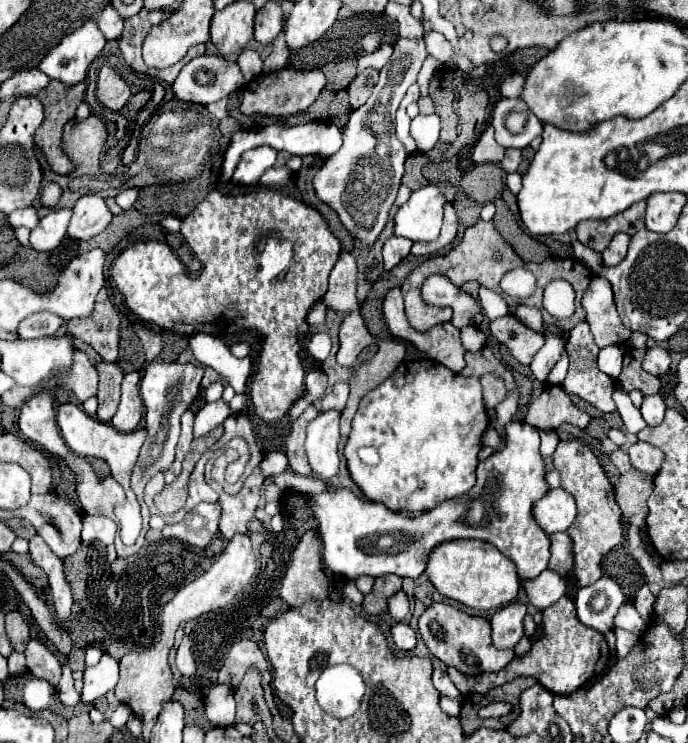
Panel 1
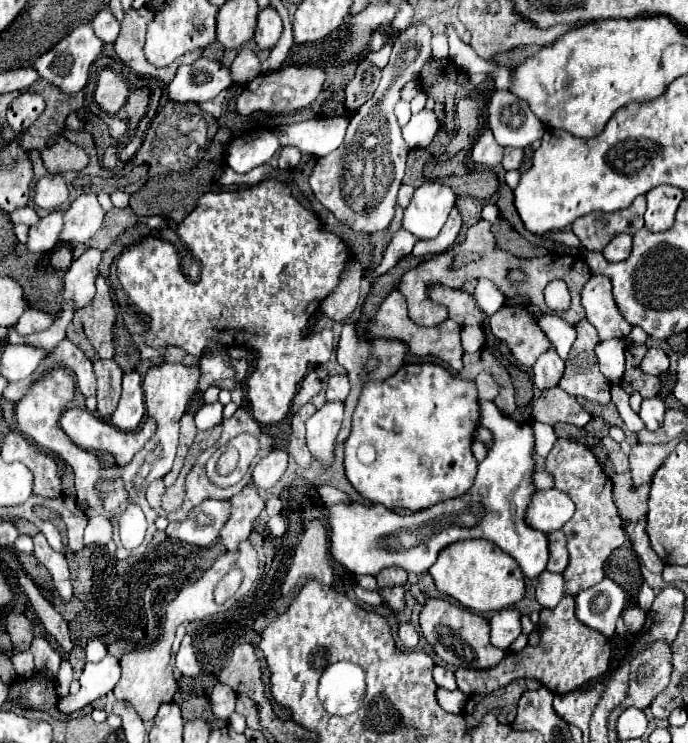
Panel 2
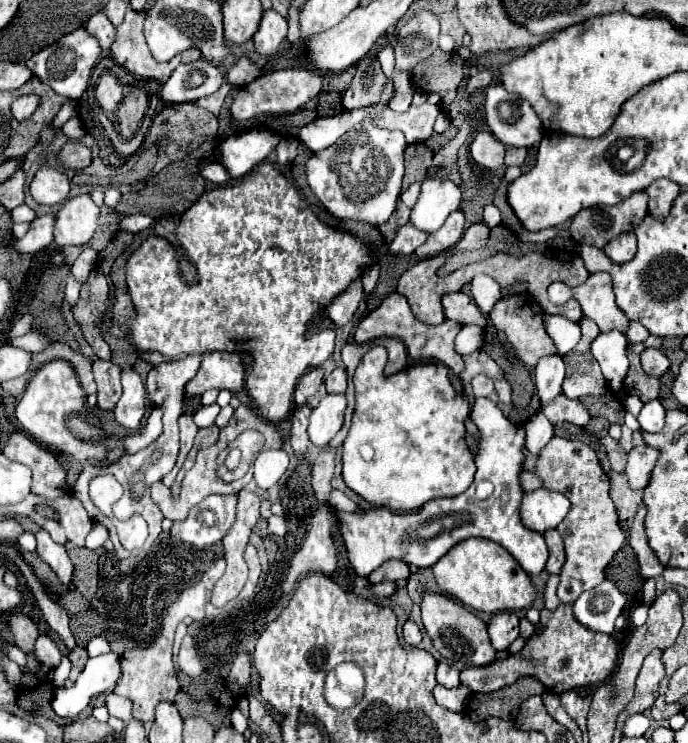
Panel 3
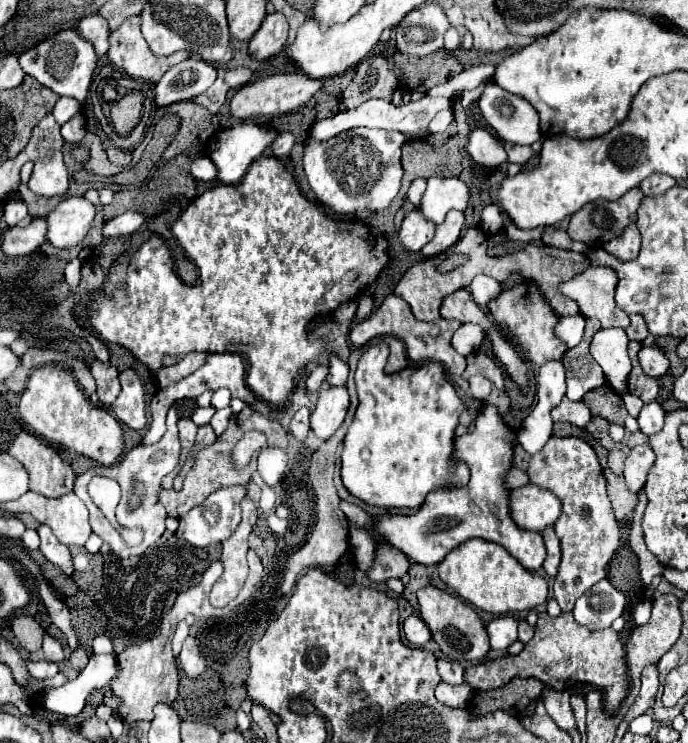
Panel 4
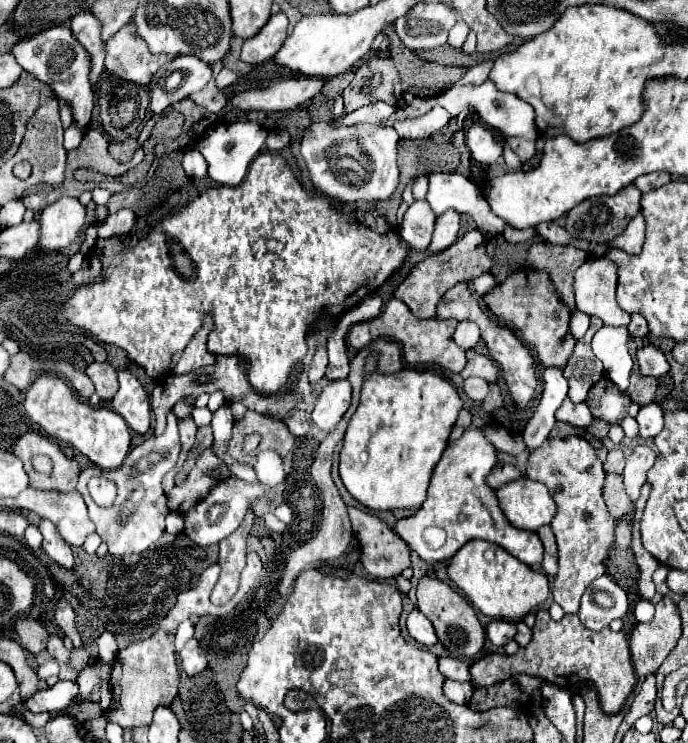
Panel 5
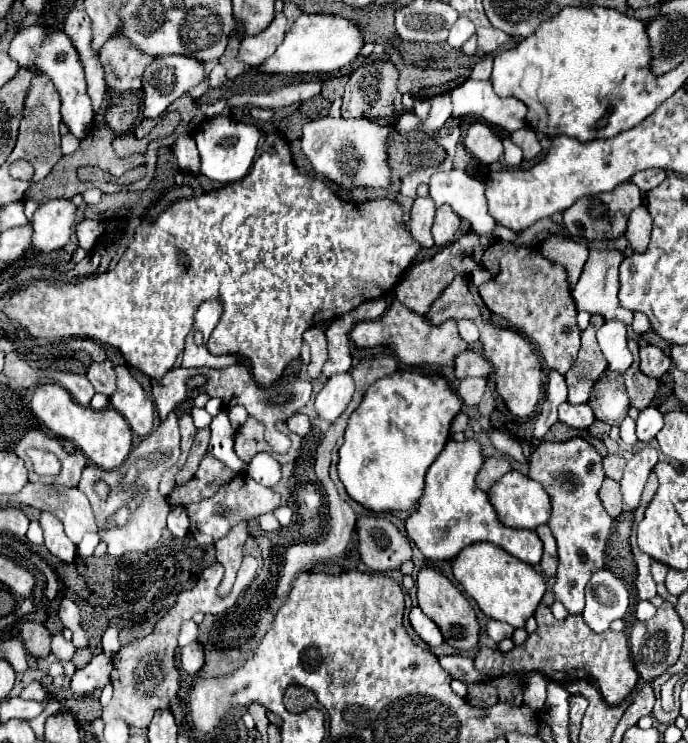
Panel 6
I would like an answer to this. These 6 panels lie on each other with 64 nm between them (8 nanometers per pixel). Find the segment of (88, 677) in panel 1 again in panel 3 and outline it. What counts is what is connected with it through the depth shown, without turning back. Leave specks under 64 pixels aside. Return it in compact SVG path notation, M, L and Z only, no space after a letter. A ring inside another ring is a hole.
M108 652L90 658L70 688L54 690L50 706L62 718L76 718L88 706L92 696L112 690L118 678L120 678L118 654Z

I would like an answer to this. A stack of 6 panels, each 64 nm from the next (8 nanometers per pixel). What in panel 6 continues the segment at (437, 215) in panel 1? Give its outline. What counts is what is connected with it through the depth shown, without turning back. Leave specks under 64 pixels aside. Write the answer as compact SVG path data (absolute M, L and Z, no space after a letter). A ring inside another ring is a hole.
M450 170L436 172L429 184L429 195L434 198L436 207L448 204L480 235L493 235L497 222L488 214L484 182L464 170Z

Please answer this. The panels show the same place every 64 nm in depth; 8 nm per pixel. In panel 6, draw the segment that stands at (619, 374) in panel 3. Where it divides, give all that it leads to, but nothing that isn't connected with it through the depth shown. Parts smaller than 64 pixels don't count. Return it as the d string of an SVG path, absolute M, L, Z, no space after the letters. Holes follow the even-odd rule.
M606 320L604 326L598 330L598 344L604 352L608 366L614 372L624 374L626 368L632 364L632 354L628 350L626 340L626 326L620 320Z

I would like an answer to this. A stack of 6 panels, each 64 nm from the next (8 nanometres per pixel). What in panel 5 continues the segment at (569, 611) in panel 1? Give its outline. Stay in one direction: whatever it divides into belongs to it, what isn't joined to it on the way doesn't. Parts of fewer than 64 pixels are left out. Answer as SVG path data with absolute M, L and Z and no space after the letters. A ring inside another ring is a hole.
M548 610L536 612L536 626L528 646L520 648L512 656L502 652L488 652L472 664L470 672L474 686L492 686L514 674L530 674L544 682L566 686L566 680L576 676L578 680L586 680L596 686L602 708L606 712L618 712L636 686L636 674L632 668L630 648L624 632L612 632L610 628L604 628L602 632L592 632L574 614L566 614L560 622L554 622Z

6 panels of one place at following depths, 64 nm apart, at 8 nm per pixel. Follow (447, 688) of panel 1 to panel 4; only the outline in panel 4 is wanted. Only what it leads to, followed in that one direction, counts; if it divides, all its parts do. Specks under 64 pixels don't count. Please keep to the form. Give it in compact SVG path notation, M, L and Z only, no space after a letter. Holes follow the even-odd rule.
M438 660L438 674L448 684L462 684L464 682L464 666L452 660Z

